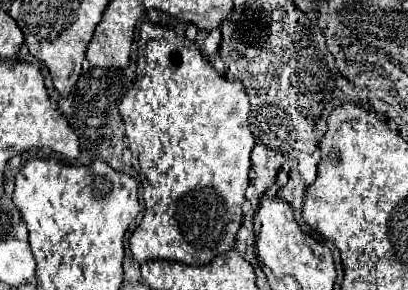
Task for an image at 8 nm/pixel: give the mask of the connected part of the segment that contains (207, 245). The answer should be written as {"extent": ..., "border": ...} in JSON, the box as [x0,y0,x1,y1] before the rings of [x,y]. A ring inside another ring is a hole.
{"extent":[119,17,255,267],"border":[[[145,17],[139,27],[135,87],[119,103],[119,113],[133,153],[133,167],[143,183],[145,201],[143,221],[129,239],[133,259],[139,265],[165,259],[203,267],[231,251],[241,227],[241,207],[249,185],[249,157],[255,147],[249,127],[249,99],[243,85],[219,75],[191,41],[177,37],[173,29],[153,25]]]}

